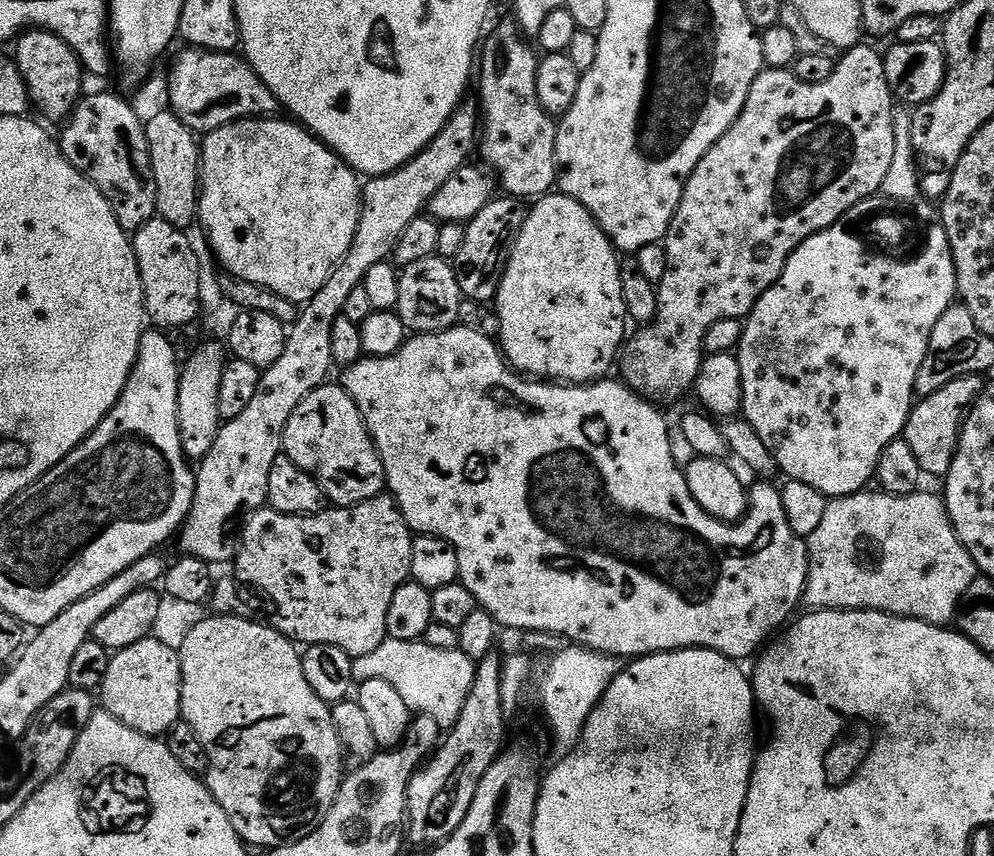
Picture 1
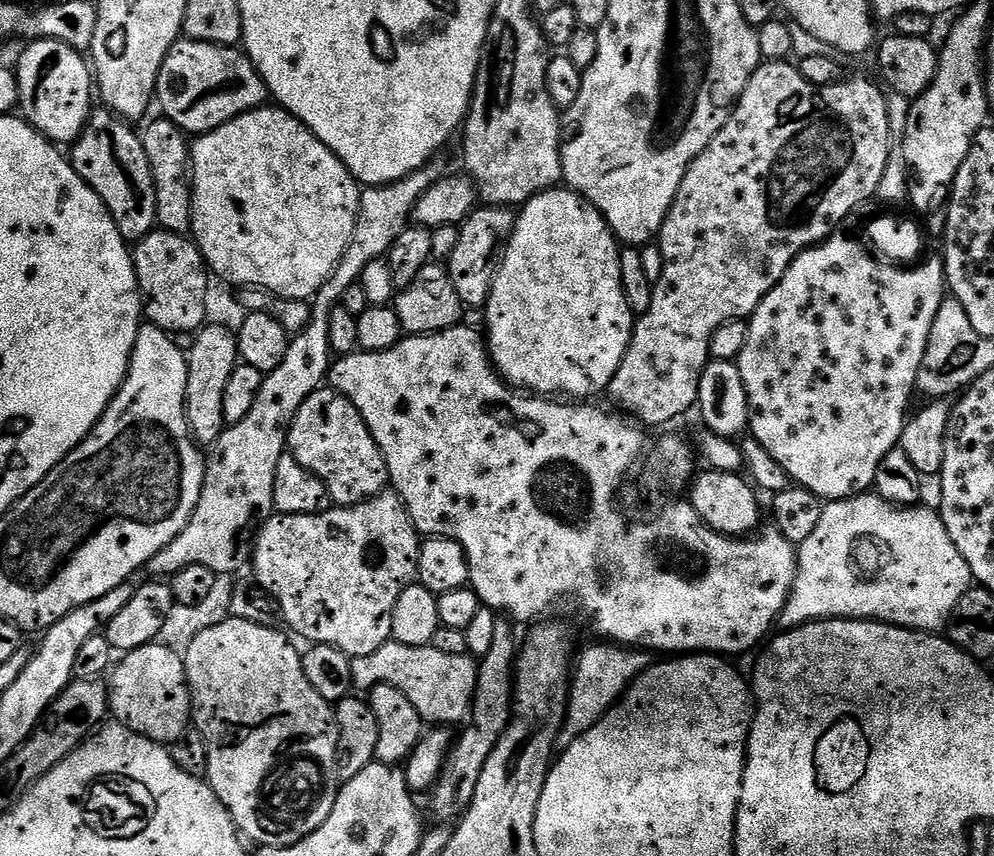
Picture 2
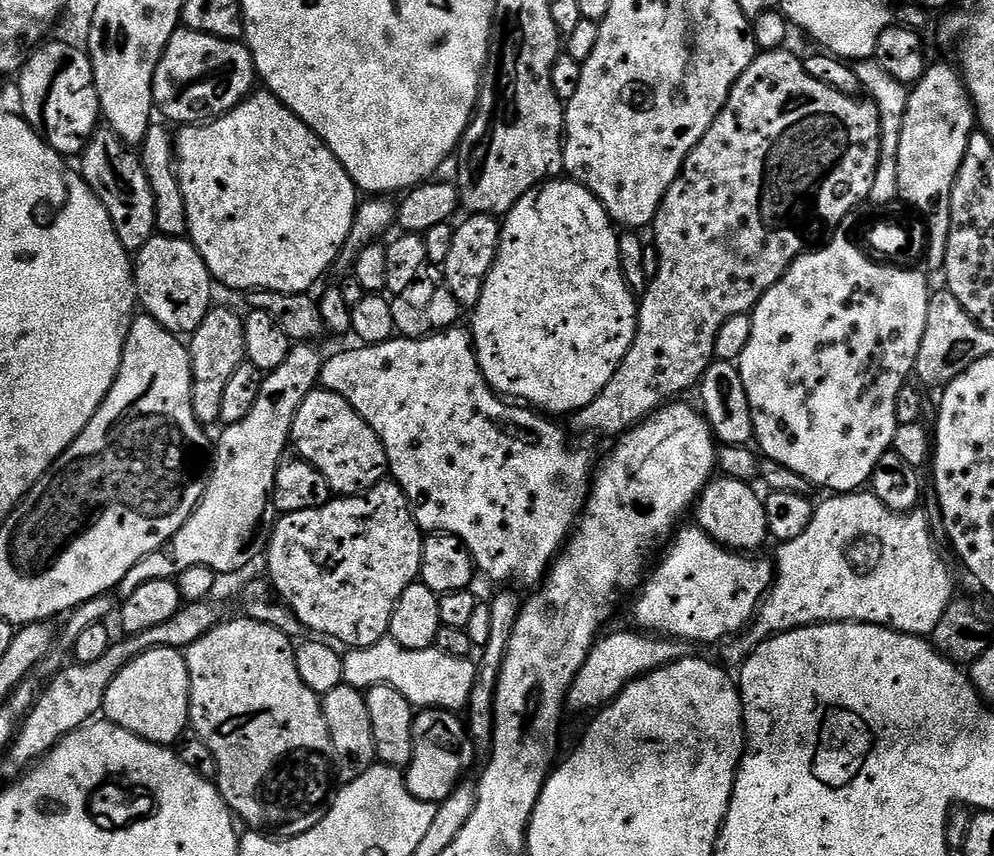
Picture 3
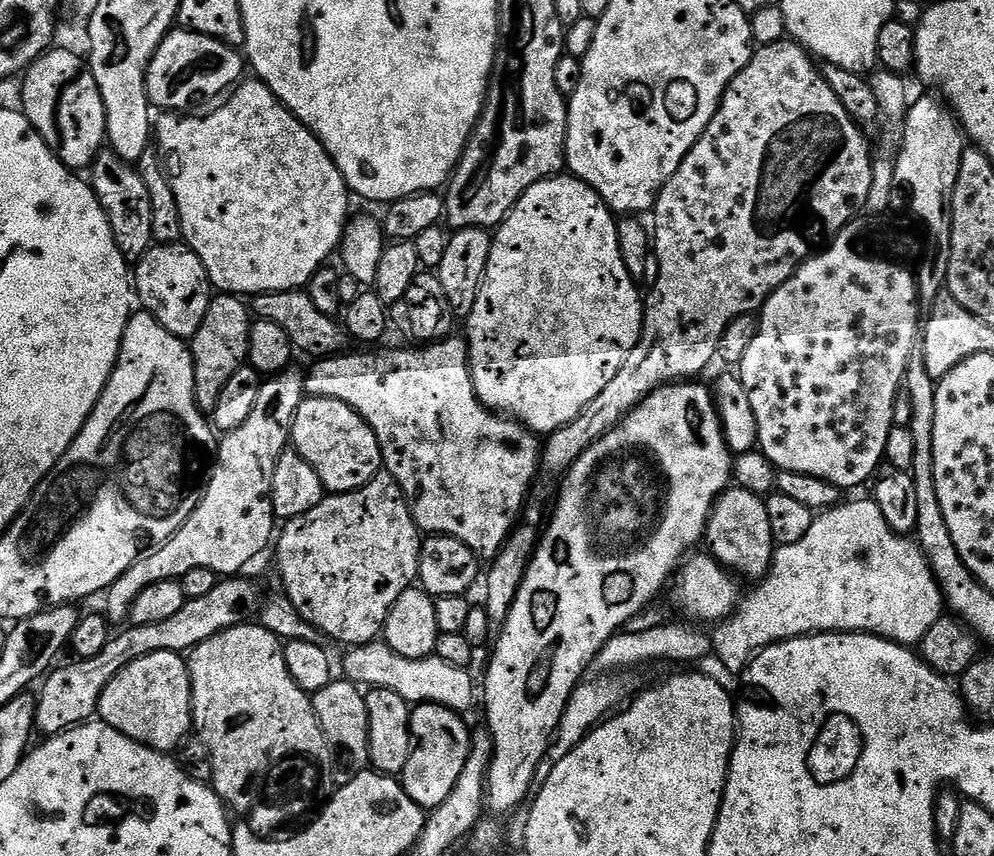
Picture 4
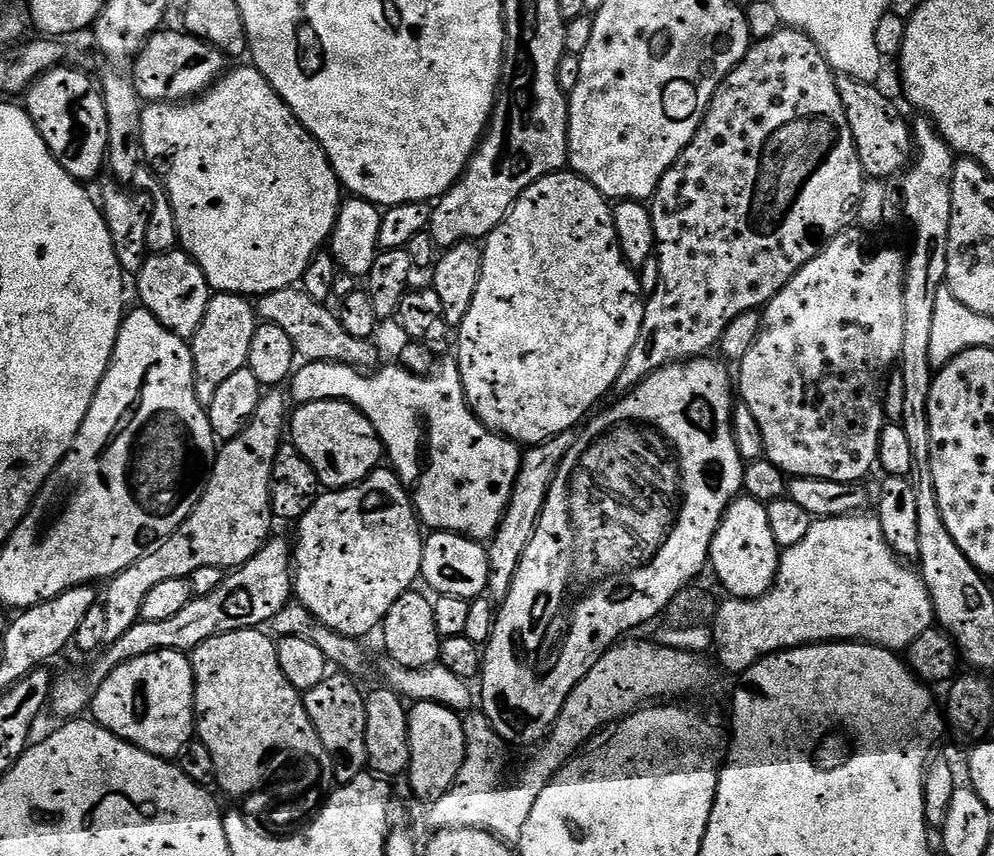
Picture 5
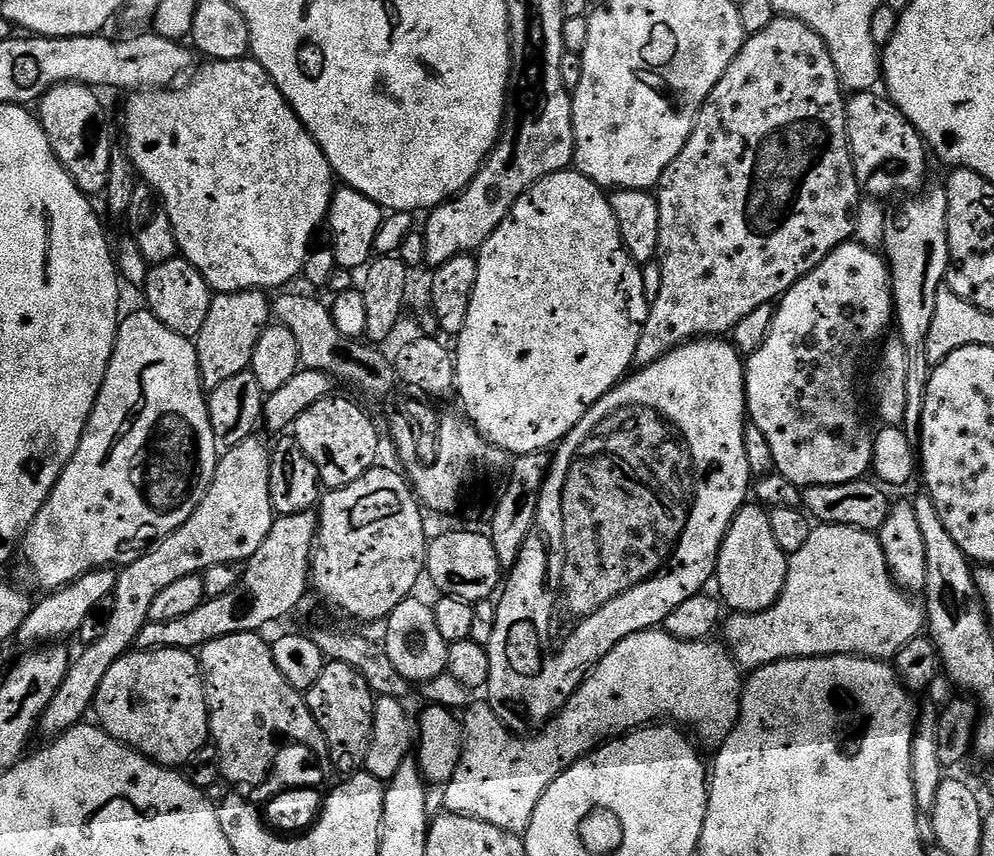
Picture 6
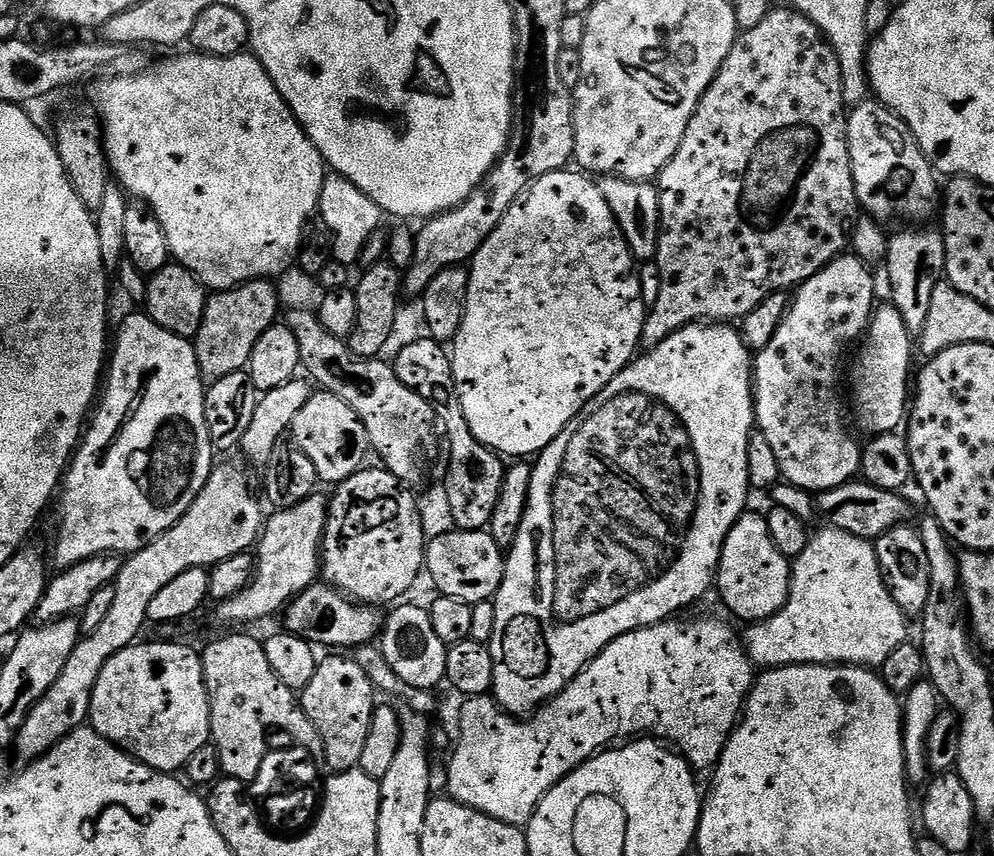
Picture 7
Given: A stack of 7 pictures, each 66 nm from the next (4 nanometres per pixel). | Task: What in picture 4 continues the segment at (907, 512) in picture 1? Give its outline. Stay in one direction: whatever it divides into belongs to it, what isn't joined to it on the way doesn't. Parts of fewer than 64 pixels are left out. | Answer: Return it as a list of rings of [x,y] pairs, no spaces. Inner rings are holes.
[[[867,499],[852,500],[849,504],[847,502],[841,502],[835,508],[821,511],[813,519],[810,531],[806,533],[806,538],[802,538],[802,542],[781,544],[773,551],[772,564],[768,568],[768,575],[763,577],[753,587],[757,588],[749,596],[747,593],[741,599],[740,603],[732,611],[731,616],[719,621],[711,629],[712,652],[714,656],[720,659],[720,664],[726,671],[736,672],[736,674],[743,673],[744,669],[748,666],[748,661],[760,649],[768,648],[772,644],[781,644],[783,640],[793,640],[799,636],[815,636],[817,632],[868,632],[871,636],[881,636],[887,640],[893,640],[896,644],[916,646],[924,639],[924,636],[930,630],[930,626],[934,626],[940,621],[940,617],[946,608],[944,595],[940,593],[940,583],[936,581],[936,576],[933,574],[930,565],[928,565],[928,559],[924,556],[923,548],[920,547],[915,539],[895,532],[886,522],[886,518],[882,518],[882,510],[876,505],[875,499]]]

